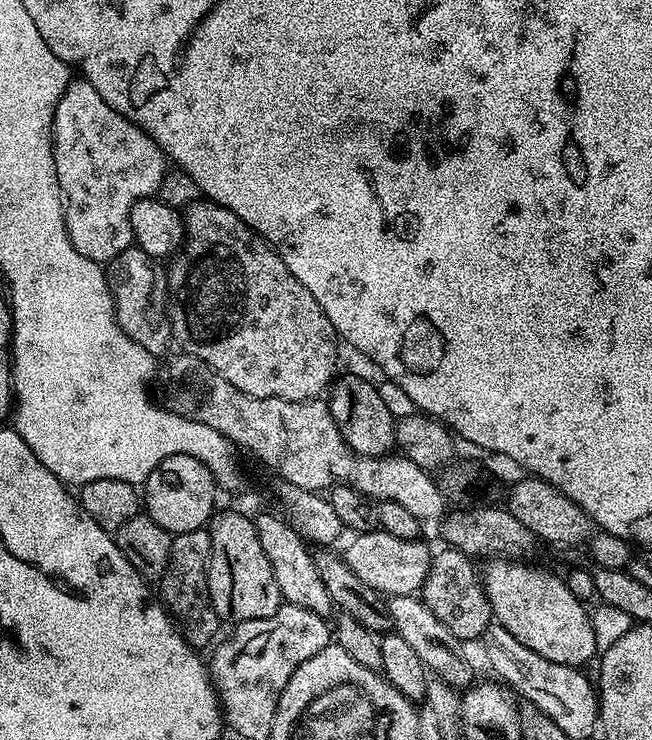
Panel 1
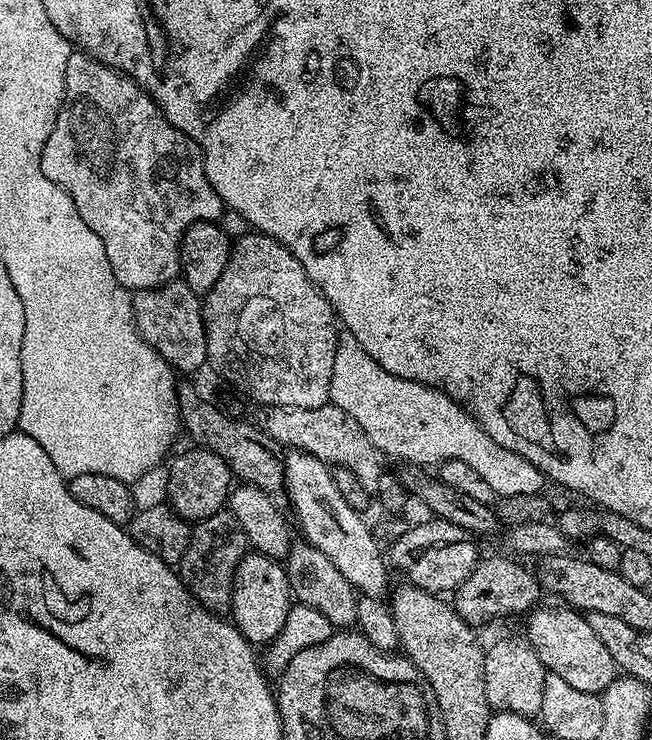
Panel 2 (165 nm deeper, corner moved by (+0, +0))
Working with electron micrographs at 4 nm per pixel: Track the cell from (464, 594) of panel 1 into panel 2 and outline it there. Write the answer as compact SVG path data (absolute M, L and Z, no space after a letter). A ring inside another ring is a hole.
M485 555L477 563L470 578L466 578L466 582L462 582L454 593L456 613L473 626L480 626L483 620L496 620L499 616L514 616L518 612L531 613L541 603L542 589L537 573L533 569L531 572L530 569L523 568L516 561L519 559L503 555Z

